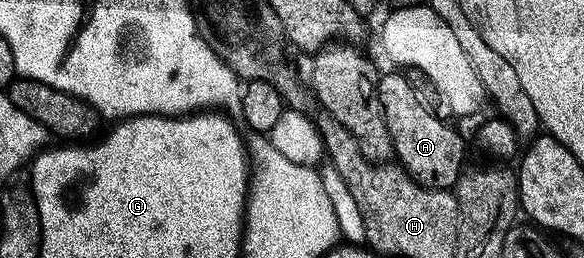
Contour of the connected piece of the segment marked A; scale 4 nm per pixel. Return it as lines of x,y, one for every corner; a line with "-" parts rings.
393,69
390,75
382,74
377,80
377,96
391,133
396,162
420,187
447,191
457,186
465,163
465,139
453,127
448,127
433,111
421,104
415,88
409,84
408,74

